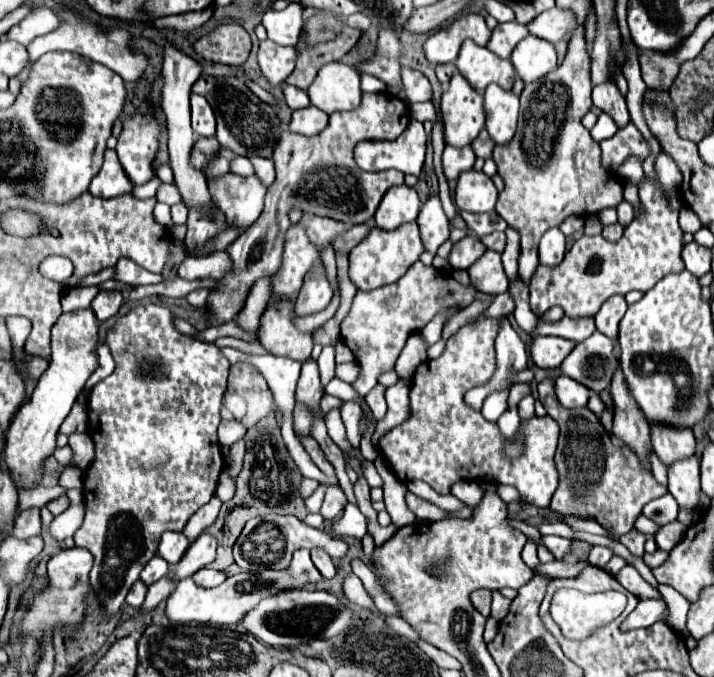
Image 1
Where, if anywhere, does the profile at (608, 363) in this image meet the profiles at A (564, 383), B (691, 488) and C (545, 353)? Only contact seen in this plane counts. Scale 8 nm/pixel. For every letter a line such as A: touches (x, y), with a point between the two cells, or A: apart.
A: touches (577, 382)
B: apart
C: touches (567, 355)

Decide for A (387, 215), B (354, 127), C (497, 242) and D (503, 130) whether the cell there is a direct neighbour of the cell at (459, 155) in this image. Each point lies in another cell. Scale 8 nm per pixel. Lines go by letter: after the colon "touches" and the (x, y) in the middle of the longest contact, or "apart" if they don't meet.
A: apart
B: apart
C: apart
D: apart

